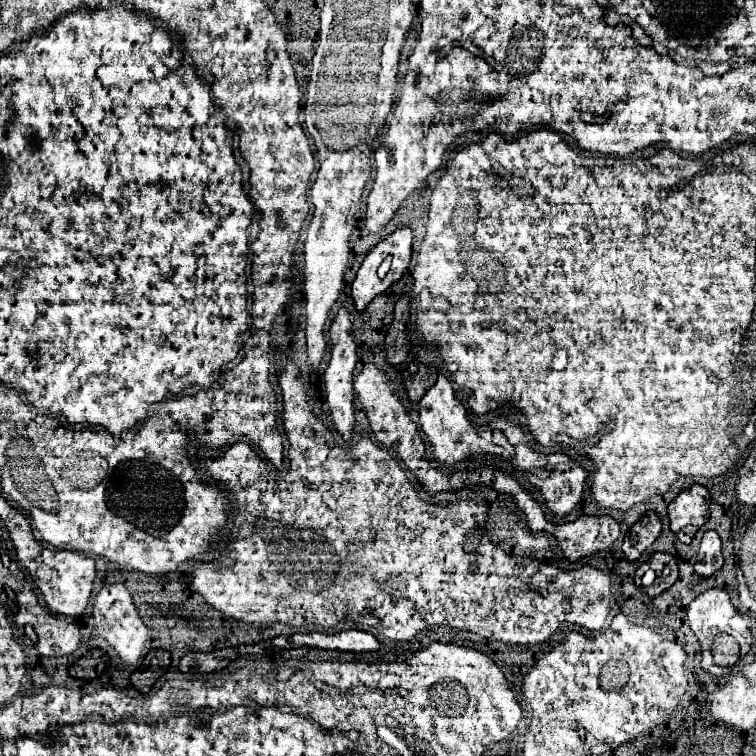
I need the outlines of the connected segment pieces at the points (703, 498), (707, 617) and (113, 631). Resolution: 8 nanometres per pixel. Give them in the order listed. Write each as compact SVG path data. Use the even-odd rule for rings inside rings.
M691 486L677 494L677 498L669 504L669 520L671 532L683 542L691 544L695 532L707 522L709 518L709 500L711 494L705 486Z
M711 588L711 590L705 590L703 594L699 594L689 606L687 606L687 618L689 618L689 626L693 630L693 634L699 638L701 646L703 646L701 666L703 670L715 674L715 676L725 676L729 674L729 670L721 668L721 666L715 666L713 660L711 660L711 642L713 638L717 636L717 632L727 632L727 634L733 634L740 643L741 651L749 651L752 646L752 633L749 628L748 616L743 616L737 612L737 608L731 604L731 598L725 590L721 588ZM743 648L747 648L744 650Z
M113 584L113 586L105 586L95 602L93 602L93 620L97 626L97 632L117 650L117 654L121 656L123 662L127 664L135 664L141 656L143 644L147 640L147 626L143 624L141 616L137 614L137 608L131 600L129 590L123 584Z

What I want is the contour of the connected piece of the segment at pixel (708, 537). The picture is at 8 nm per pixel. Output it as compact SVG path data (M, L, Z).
M707 530L701 548L695 562L695 572L699 576L711 576L723 566L723 554L721 554L721 538L715 530Z

